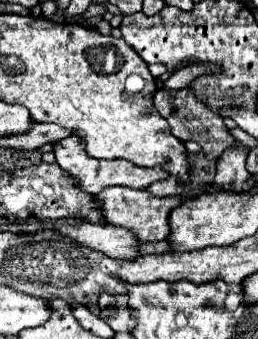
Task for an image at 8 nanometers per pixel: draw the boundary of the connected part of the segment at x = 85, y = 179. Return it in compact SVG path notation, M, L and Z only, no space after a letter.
M67 136L63 140L57 140L53 144L53 154L57 156L57 164L79 182L79 188L83 188L85 192L89 192L91 196L99 194L103 188L107 186L129 186L129 188L137 188L137 190L145 190L149 184L157 182L157 180L165 180L167 172L163 172L161 168L141 168L131 164L129 160L97 160L91 158L83 144L79 142L77 136Z

